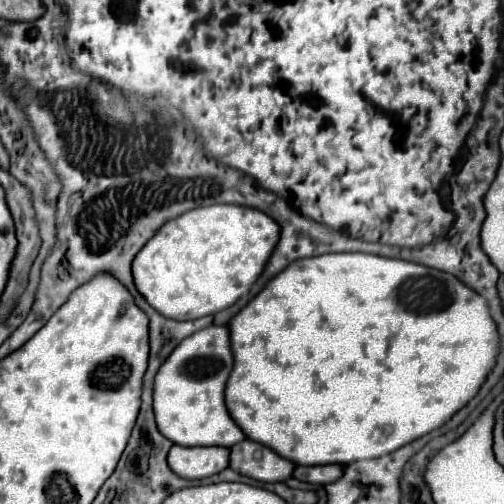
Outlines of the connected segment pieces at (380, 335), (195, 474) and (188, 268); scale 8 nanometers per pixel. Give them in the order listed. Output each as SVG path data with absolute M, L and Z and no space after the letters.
M330 253L294 261L294 265L288 265L282 273L278 273L238 315L232 317L228 329L232 339L234 369L226 385L226 407L248 439L278 451L296 465L348 465L362 459L374 459L432 433L478 395L480 387L496 365L500 345L498 327L492 319L488 301L474 293L474 289L470 289L458 277L412 261L370 253Z
M174 445L168 453L168 465L178 473L180 477L186 479L204 479L210 475L216 475L224 471L230 463L230 449L228 447L180 447Z
M210 205L186 211L184 215L168 221L154 239L150 239L132 263L134 283L138 291L162 313L164 317L174 317L176 321L200 319L214 315L230 305L234 305L242 295L246 295L256 279L262 275L270 255L280 241L280 225L266 213L240 207L240 205Z

